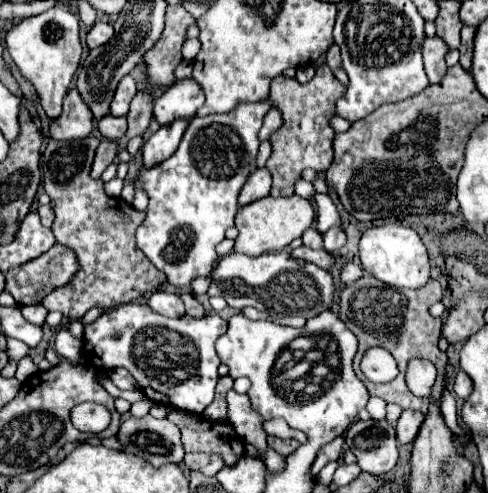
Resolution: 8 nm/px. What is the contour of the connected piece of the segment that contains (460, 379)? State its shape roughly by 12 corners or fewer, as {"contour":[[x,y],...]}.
{"contour":[[458,370],[452,388],[458,398],[466,400],[472,392],[472,380]]}

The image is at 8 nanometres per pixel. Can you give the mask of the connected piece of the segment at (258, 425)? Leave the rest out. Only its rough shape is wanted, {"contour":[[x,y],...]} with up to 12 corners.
{"contour":[[228,392],[238,436],[266,450],[264,418],[246,394]]}

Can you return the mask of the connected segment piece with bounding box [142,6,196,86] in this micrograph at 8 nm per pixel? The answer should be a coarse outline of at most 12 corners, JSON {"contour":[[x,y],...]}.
{"contour":[[168,6],[160,40],[142,58],[146,80],[172,86],[188,26],[182,6]]}

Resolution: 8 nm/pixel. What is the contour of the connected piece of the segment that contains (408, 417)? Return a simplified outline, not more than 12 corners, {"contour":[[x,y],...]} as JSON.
{"contour":[[404,410],[396,424],[400,444],[414,442],[424,422],[422,412]]}

